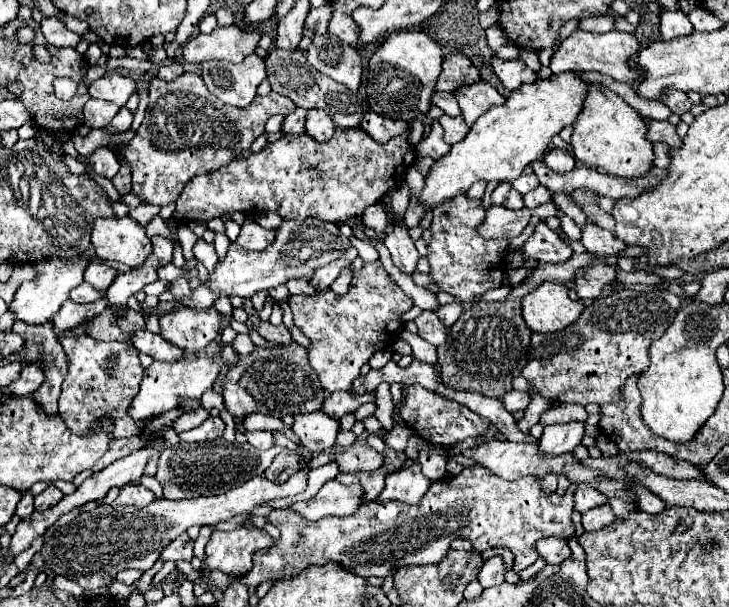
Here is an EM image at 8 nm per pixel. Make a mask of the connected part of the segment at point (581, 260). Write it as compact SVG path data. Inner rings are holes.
M588 252L574 254L566 264L542 264L538 262L538 268L534 274L520 286L512 288L506 300L502 302L478 302L472 308L464 310L464 314L454 322L454 326L448 328L446 342L438 348L438 366L442 380L454 388L454 390L466 390L466 392L478 392L486 394L490 398L502 398L506 392L512 390L512 378L522 374L522 368L528 360L528 346L532 330L526 326L522 318L520 300L526 296L532 286L538 286L544 280L552 282L570 282L578 270L584 270L592 262L602 264L616 264L618 258L614 256L602 256L596 258Z

